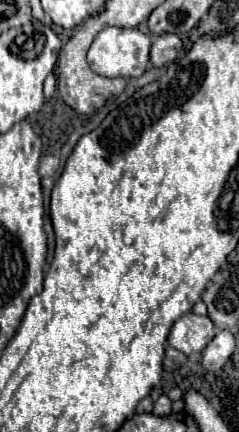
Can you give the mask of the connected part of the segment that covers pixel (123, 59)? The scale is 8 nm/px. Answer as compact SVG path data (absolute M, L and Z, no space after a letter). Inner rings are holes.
M107 27L107 29L99 31L95 41L91 43L89 53L87 53L87 61L89 61L89 67L97 75L131 79L131 77L141 77L145 73L147 63L149 63L149 49L151 49L151 39L149 39L149 35L141 33L139 29L135 29L135 27L131 27L131 29Z

